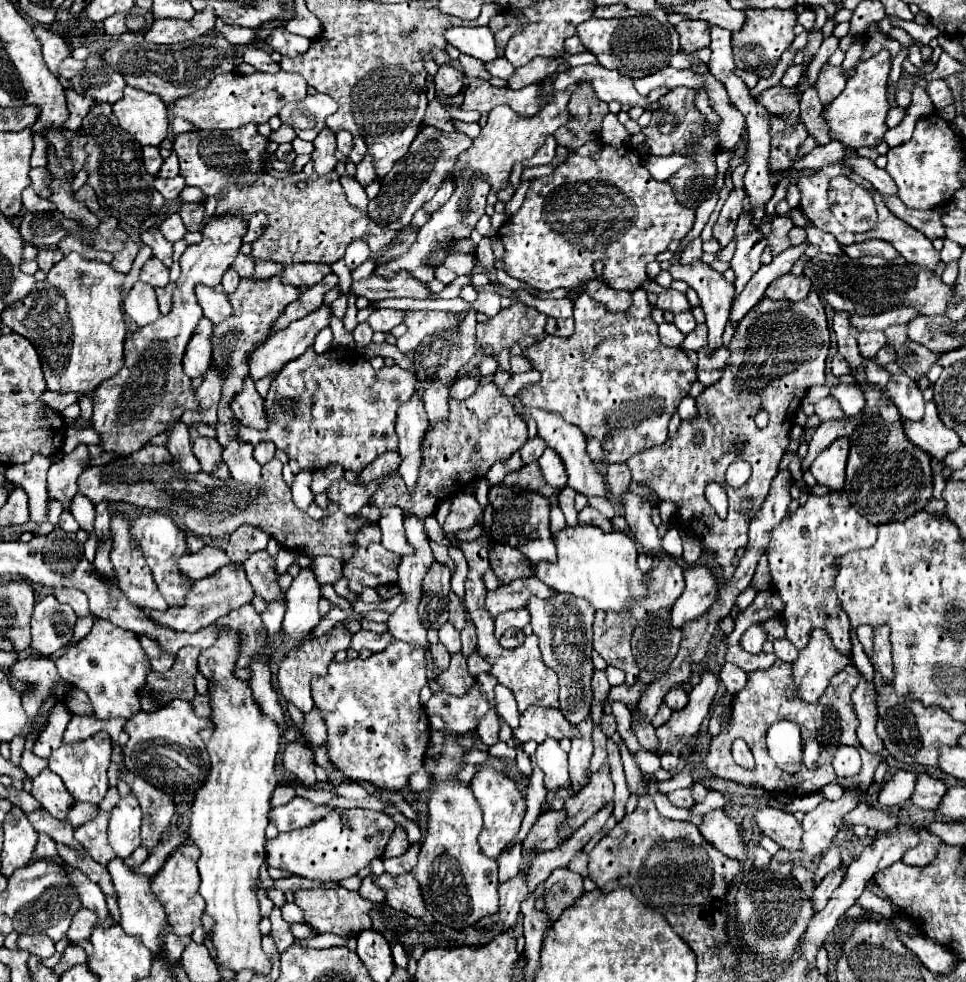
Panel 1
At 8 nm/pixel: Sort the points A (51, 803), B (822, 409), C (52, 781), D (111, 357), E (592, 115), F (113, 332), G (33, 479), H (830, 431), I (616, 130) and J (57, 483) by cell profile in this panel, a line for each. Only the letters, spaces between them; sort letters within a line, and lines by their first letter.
A C
B
D F
E
G
H
I
J

